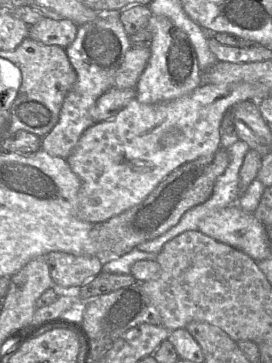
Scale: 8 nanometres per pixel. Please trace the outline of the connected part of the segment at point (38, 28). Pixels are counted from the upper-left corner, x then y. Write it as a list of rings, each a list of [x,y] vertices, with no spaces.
[[[43,17],[29,26],[28,37],[45,45],[55,45],[66,49],[76,38],[78,26],[72,21],[53,20]]]

